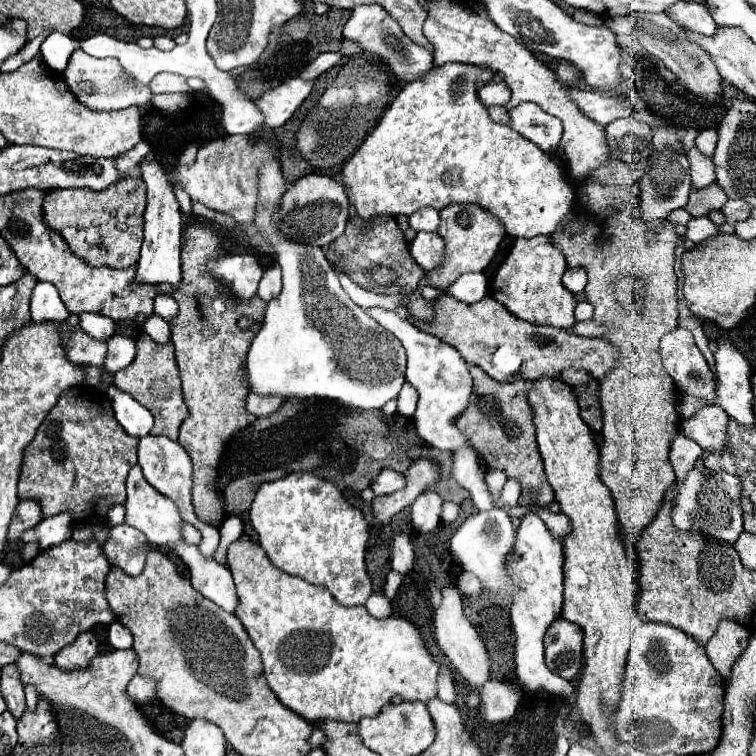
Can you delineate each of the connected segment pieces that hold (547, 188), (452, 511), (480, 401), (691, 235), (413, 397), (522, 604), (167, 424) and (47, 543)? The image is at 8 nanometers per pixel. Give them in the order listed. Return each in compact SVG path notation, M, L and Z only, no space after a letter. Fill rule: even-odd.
M446 63L432 69L424 81L414 81L400 89L376 129L364 139L340 173L358 217L396 217L412 215L422 207L434 207L440 211L450 203L478 203L498 217L504 223L506 233L512 237L530 239L534 235L552 235L558 229L572 209L574 189L550 155L526 141L512 127L498 125L488 117L486 107L478 101L476 83L488 81L494 75L496 71L478 65Z
M444 503L442 505L442 523L454 523L458 517L460 507L456 503Z
M470 367L470 373L474 377L474 393L470 397L468 409L456 421L458 427L468 435L470 443L478 449L488 467L502 469L508 477L516 477L522 485L522 491L538 491L538 505L550 505L554 493L546 479L544 463L536 445L532 405L528 401L528 393L534 387L532 381L500 383L478 367Z
M706 215L704 217L692 217L686 225L686 239L700 243L708 237L710 237L710 219Z
M406 381L402 385L402 391L398 395L398 413L404 417L412 417L416 411L416 403L418 403L418 393L412 389L412 385Z
M528 513L520 519L516 529L514 549L506 559L506 571L510 573L516 593L514 605L510 609L512 627L516 633L516 675L520 685L528 691L548 691L552 695L564 697L564 689L574 689L570 681L554 675L544 663L544 633L550 623L558 618L562 612L563 604L563 569L564 553L562 543L556 541L542 519L536 513Z
M140 333L136 339L136 357L128 367L114 375L114 385L130 393L140 405L144 405L154 415L154 427L150 431L152 435L166 435L172 441L178 439L178 429L188 417L188 407L180 389L180 373L174 359L172 341L156 343L146 337L146 333Z
M60 513L40 521L36 527L28 529L22 535L24 543L36 543L40 551L50 549L72 537L72 519L70 513Z

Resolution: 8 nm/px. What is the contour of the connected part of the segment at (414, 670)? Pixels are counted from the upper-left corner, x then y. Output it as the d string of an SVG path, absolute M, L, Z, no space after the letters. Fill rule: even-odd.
M238 539L228 547L228 569L234 577L238 595L236 617L242 621L252 643L262 653L264 675L270 689L286 707L294 709L294 713L306 721L316 723L318 719L334 719L354 723L364 717L374 717L380 707L390 703L396 695L402 697L402 701L420 701L424 705L436 697L438 663L432 661L422 633L408 619L376 619L364 605L338 605L326 589L314 587L296 575L276 569L252 539Z

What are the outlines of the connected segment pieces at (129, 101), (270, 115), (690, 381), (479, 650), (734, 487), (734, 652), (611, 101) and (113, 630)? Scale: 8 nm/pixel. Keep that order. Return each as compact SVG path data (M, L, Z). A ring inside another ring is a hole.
M74 51L70 61L68 61L68 67L64 71L64 81L70 89L70 93L82 103L86 105L88 109L92 111L116 111L116 109L122 109L122 107L146 107L152 99L152 91L136 81L130 81L130 77L124 73L124 69L120 67L118 59L112 59L112 57L106 57L106 59L96 59L96 57L90 57L86 55L84 51ZM82 83L88 83L90 89L88 91L82 91L80 85Z
M294 77L270 91L266 91L256 105L262 109L266 117L266 125L276 129L282 127L292 113L302 105L302 101L312 93L314 81L306 81L302 77Z
M676 327L674 331L666 333L660 339L660 353L664 369L686 395L702 397L708 401L708 405L714 403L714 373L710 371L688 329Z
M448 585L442 589L442 605L434 615L434 633L440 649L452 661L456 671L474 687L482 687L486 681L492 679L490 675L490 657L484 645L484 639L478 635L474 625L462 613L462 594L456 585Z
M698 461L694 471L690 471L688 479L678 487L672 511L674 525L680 531L700 531L720 541L734 543L738 535L744 531L742 509L738 507L738 495L740 495L738 483L740 483L738 477L728 473L706 473L706 469L702 469L702 463Z
M720 621L716 635L706 643L706 655L724 681L732 675L732 665L740 657L742 649L746 649L750 639L750 631L734 621Z
M572 89L570 97L578 103L582 113L592 117L592 121L598 121L600 125L608 125L610 121L616 121L620 117L632 117L632 107L628 105L626 97L576 89Z
M114 621L108 631L108 643L114 649L128 649L128 647L132 647L132 633L128 629L124 629L118 621Z

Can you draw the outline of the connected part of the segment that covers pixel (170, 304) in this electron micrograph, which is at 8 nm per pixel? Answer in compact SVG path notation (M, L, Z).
M160 293L160 295L154 299L154 313L160 315L162 319L170 321L170 319L178 313L178 305L176 305L176 301L174 301L170 295Z

